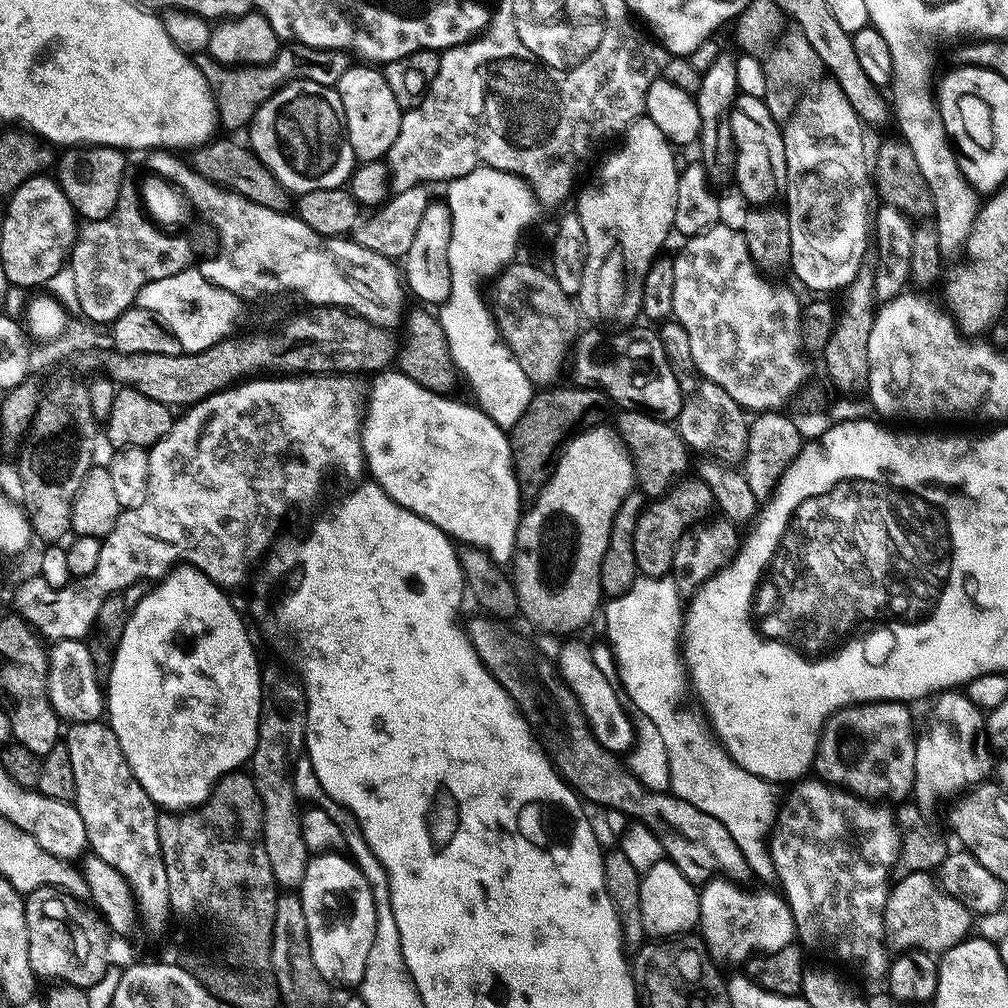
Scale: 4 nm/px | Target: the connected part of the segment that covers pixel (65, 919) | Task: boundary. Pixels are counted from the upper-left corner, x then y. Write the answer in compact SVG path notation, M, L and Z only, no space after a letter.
M36 888L27 893L24 909L26 930L30 934L30 966L41 981L63 982L87 990L109 971L108 944L104 941L105 929L92 920L83 924L71 906L55 888Z

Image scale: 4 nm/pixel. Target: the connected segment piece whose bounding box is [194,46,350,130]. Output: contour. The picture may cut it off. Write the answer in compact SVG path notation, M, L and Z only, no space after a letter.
M281 47L269 64L256 66L251 70L235 70L233 67L219 64L216 59L208 55L207 51L195 53L196 69L206 78L208 88L216 100L216 115L221 129L247 129L252 123L252 115L262 106L262 102L270 99L274 92L277 92L290 80L299 77L301 80L335 86L350 66L349 57L342 52L330 52L324 48L301 47L299 60L288 48L291 47Z

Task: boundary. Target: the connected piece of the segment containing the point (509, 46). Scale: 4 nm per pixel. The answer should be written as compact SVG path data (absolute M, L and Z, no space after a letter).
M498 2L488 21L488 27L475 40L459 44L453 48L445 48L440 52L438 74L434 74L428 91L425 92L419 104L411 105L400 117L398 136L390 146L386 155L386 168L390 173L390 188L393 193L406 190L412 185L419 185L428 180L447 182L454 176L463 176L466 172L481 166L513 172L521 175L537 193L560 198L560 162L554 158L540 158L542 152L524 152L528 160L524 160L522 152L512 152L512 148L498 136L490 126L494 122L508 122L502 120L502 110L510 114L510 104L516 104L516 98L524 98L524 82L532 76L528 64L518 62L518 54L524 54L520 42L514 34L514 22L510 4Z

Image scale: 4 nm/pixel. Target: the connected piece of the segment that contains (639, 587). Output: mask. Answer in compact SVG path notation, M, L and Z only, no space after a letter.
M671 575L640 576L618 596L613 596L603 605L604 628L608 631L606 643L612 649L616 661L616 672L620 676L620 687L633 700L635 711L646 714L662 734L663 745L669 754L670 792L680 799L690 802L726 826L730 837L740 848L743 863L753 868L764 880L772 880L772 858L768 855L766 837L775 821L778 811L778 796L771 792L769 781L752 776L742 766L732 760L732 756L720 743L709 721L690 709L684 708L684 695L690 692L690 676L686 671L686 660L682 655L682 629L684 612L682 597Z

